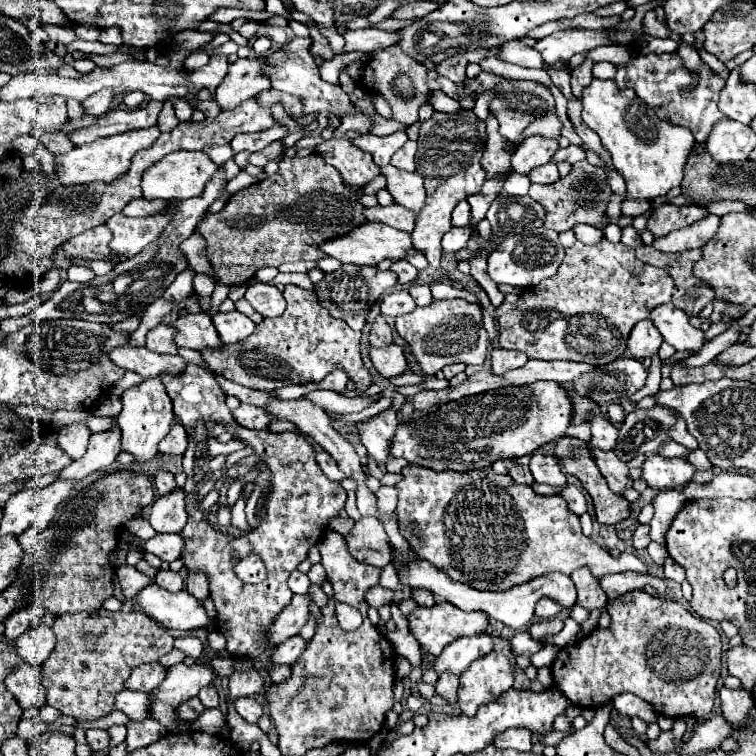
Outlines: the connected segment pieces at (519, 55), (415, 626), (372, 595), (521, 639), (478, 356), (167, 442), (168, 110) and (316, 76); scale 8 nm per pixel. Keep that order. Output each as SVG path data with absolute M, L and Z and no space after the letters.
M512 40L512 42L506 42L500 52L496 54L496 58L504 60L504 62L512 62L512 64L518 64L518 66L524 66L524 68L544 68L544 60L540 58L540 52L530 48L530 46L522 46L522 42L518 40Z
M438 602L432 608L420 608L416 606L410 616L410 632L412 636L420 642L420 648L426 654L438 656L448 644L452 644L456 638L464 638L464 636L476 636L476 634L484 634L488 630L488 616L480 614L480 612L464 612L456 606L452 606L450 602Z
M376 586L376 588L372 588L372 590L366 594L366 598L368 598L368 604L370 604L370 606L380 608L380 606L390 604L390 602L394 600L394 590L388 590L388 588Z
M518 632L510 640L510 648L512 648L514 654L522 654L522 656L528 656L530 658L532 654L536 654L542 648L542 644L536 642L536 640L532 640L532 636L528 632Z
M460 298L434 300L430 306L398 316L396 330L412 346L426 374L434 374L448 364L484 364L490 348L490 338L482 322L482 306Z
M174 424L168 436L158 446L158 450L164 454L184 454L186 448L188 448L188 434L180 424Z
M165 101L163 104L163 109L160 112L157 125L159 128L172 128L172 130L180 124L177 118L174 108L172 107L171 101Z
M294 38L280 46L278 50L272 50L266 60L264 60L264 72L272 82L274 90L282 90L294 96L304 98L304 114L314 114L314 112L330 112L334 116L342 116L346 112L352 112L352 102L348 94L340 86L332 86L320 78L320 72L314 64L314 58L310 54L310 44L312 38Z

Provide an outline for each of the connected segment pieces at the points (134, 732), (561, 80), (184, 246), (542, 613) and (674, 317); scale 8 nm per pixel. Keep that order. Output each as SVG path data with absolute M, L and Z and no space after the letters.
M146 718L142 722L132 722L126 728L128 728L128 738L126 738L128 752L132 752L140 746L148 746L166 734L166 728L154 718Z
M546 66L546 72L550 74L552 82L560 88L560 92L566 96L566 98L576 98L572 94L572 88L570 88L570 72L568 70L552 70L550 66Z
M196 228L194 234L190 238L186 238L182 244L180 244L180 250L184 252L186 256L186 262L190 269L194 270L196 273L204 272L212 278L214 286L220 284L220 278L216 274L216 270L212 268L210 264L210 258L208 258L208 250L206 250L206 238L202 236L202 232Z
M548 596L540 598L536 604L536 616L538 618L552 618L552 616L558 616L562 610L564 610L564 606L560 606L558 600L548 598Z
M672 304L656 306L650 312L650 320L660 330L664 342L674 346L678 352L698 352L706 344L704 332L690 326L688 316Z

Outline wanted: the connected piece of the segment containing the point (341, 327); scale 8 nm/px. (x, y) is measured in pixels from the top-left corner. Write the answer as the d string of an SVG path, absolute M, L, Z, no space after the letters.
M288 284L284 288L284 298L288 304L284 314L278 318L264 318L244 342L224 346L222 350L202 350L210 370L254 390L278 390L286 384L322 382L328 370L336 370L340 364L348 378L356 382L354 392L364 396L372 384L372 374L360 354L362 332L328 316L310 290Z

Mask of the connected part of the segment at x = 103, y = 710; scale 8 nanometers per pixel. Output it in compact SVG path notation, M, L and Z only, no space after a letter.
M100 608L98 612L76 612L76 614L62 614L52 624L56 634L56 648L50 658L44 662L40 674L42 684L46 688L48 704L58 708L62 714L72 716L76 720L100 720L114 710L116 694L126 690L124 682L128 674L144 662L156 662L160 656L168 654L174 646L174 638L164 630L158 622L148 618L144 612L108 612Z

